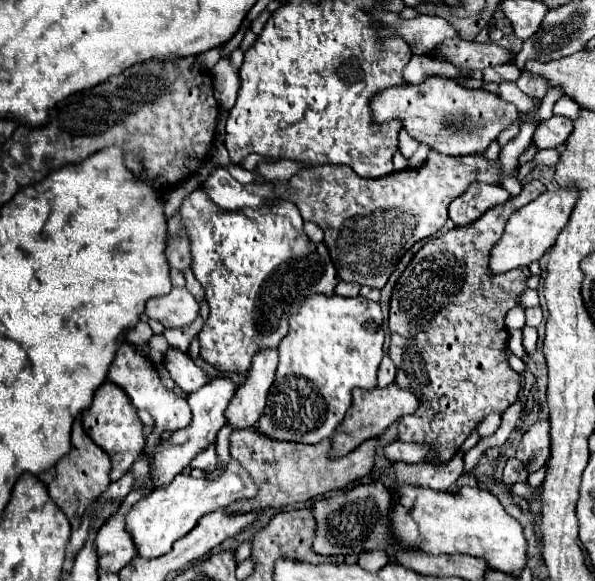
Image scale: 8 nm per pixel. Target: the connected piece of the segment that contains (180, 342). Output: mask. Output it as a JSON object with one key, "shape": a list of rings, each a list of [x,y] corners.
{"shape":[[[203,301],[200,304],[200,312],[199,315],[190,325],[190,327],[182,327],[182,329],[166,329],[164,331],[164,337],[168,339],[168,343],[170,343],[170,347],[176,347],[176,349],[180,349],[180,351],[188,351],[188,345],[190,345],[190,341],[198,335],[198,331],[202,329],[202,325],[204,325],[206,319],[209,316],[209,306],[207,301]]]}

